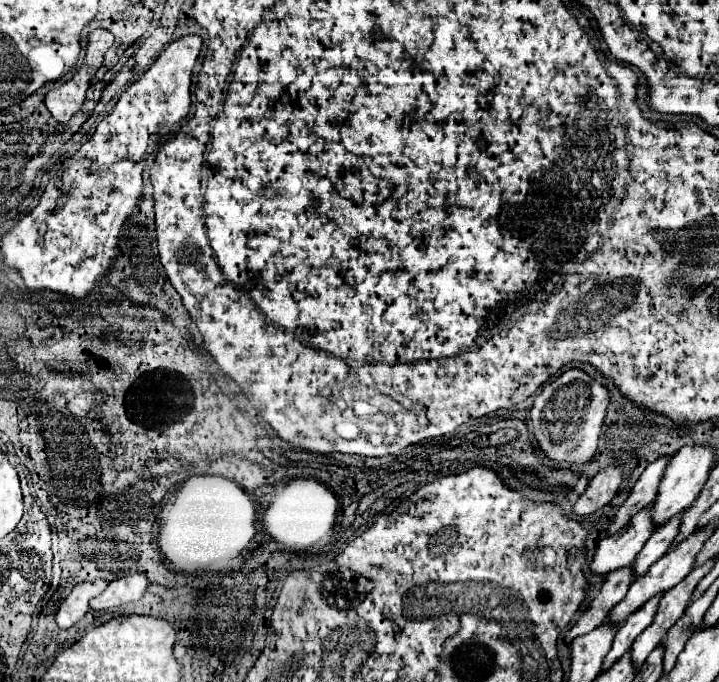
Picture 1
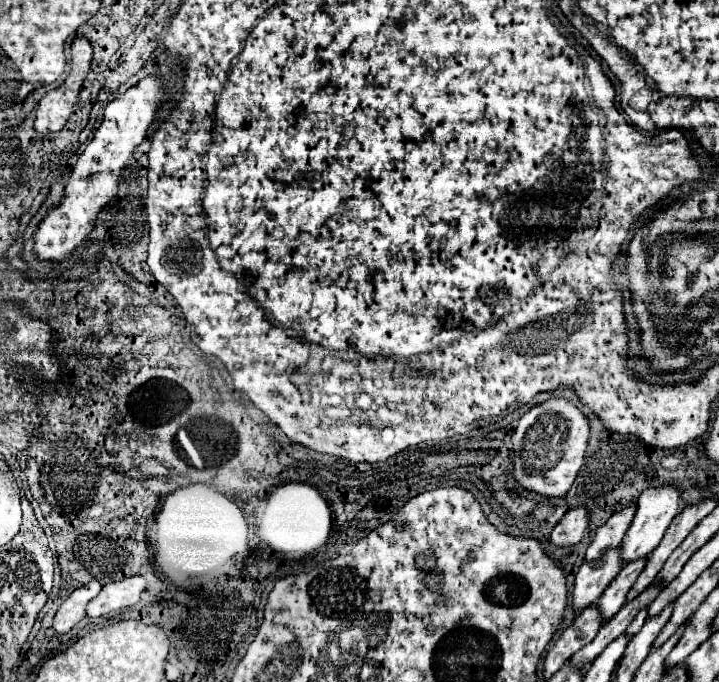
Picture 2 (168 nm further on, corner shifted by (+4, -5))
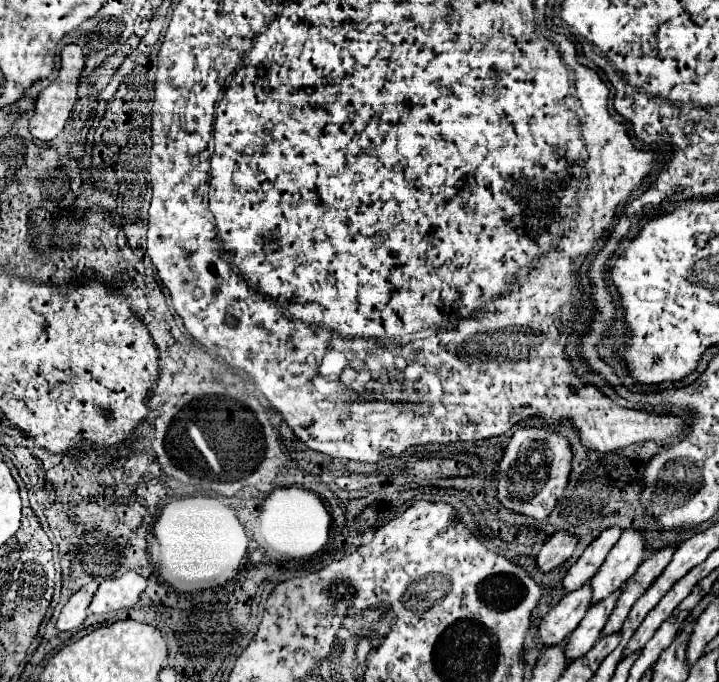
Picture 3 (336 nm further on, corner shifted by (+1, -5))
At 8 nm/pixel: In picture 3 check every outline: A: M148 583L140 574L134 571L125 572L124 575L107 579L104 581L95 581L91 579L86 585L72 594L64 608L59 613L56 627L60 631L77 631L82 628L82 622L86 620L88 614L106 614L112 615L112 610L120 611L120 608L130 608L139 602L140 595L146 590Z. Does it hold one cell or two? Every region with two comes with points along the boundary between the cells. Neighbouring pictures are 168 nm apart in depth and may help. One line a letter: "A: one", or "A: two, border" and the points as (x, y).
A: two, border (100, 582), (88, 605), (88, 613)

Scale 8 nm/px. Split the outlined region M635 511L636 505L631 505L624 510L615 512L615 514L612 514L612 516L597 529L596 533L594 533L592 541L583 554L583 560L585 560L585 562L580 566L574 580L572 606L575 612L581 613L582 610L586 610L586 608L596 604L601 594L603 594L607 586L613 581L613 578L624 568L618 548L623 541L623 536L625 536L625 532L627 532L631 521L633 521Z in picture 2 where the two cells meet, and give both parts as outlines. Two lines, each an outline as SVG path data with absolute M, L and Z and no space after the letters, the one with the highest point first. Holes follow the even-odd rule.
M631 505L612 514L605 523L597 529L587 550L583 554L585 562L594 562L603 557L607 551L618 549L623 541L631 521L633 521L636 505Z
M611 549L594 562L583 562L575 576L573 586L573 610L581 613L597 603L601 594L621 572L620 550Z

